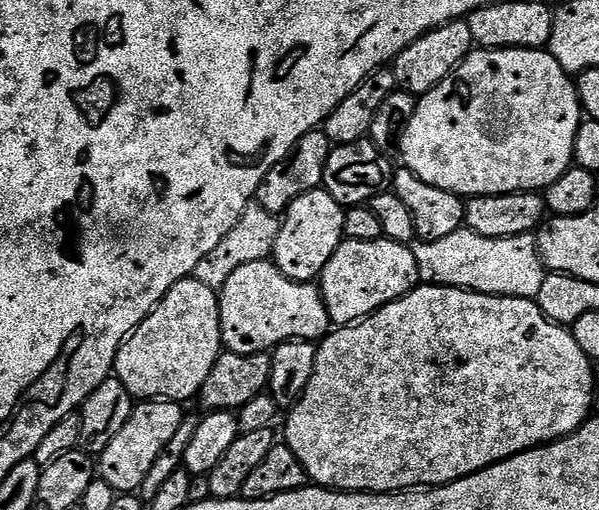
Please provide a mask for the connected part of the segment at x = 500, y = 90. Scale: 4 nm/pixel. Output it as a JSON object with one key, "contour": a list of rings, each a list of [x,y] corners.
{"contour":[[[476,48],[456,67],[452,75],[447,76],[434,90],[425,96],[419,97],[414,110],[414,118],[410,118],[410,126],[402,134],[398,145],[398,153],[402,159],[403,167],[409,168],[422,182],[430,182],[430,186],[438,186],[438,190],[450,190],[461,198],[474,196],[497,196],[511,192],[540,192],[549,188],[566,170],[573,167],[572,151],[574,138],[578,134],[578,126],[582,119],[580,99],[576,93],[573,77],[552,57],[551,52],[538,48]]]}

